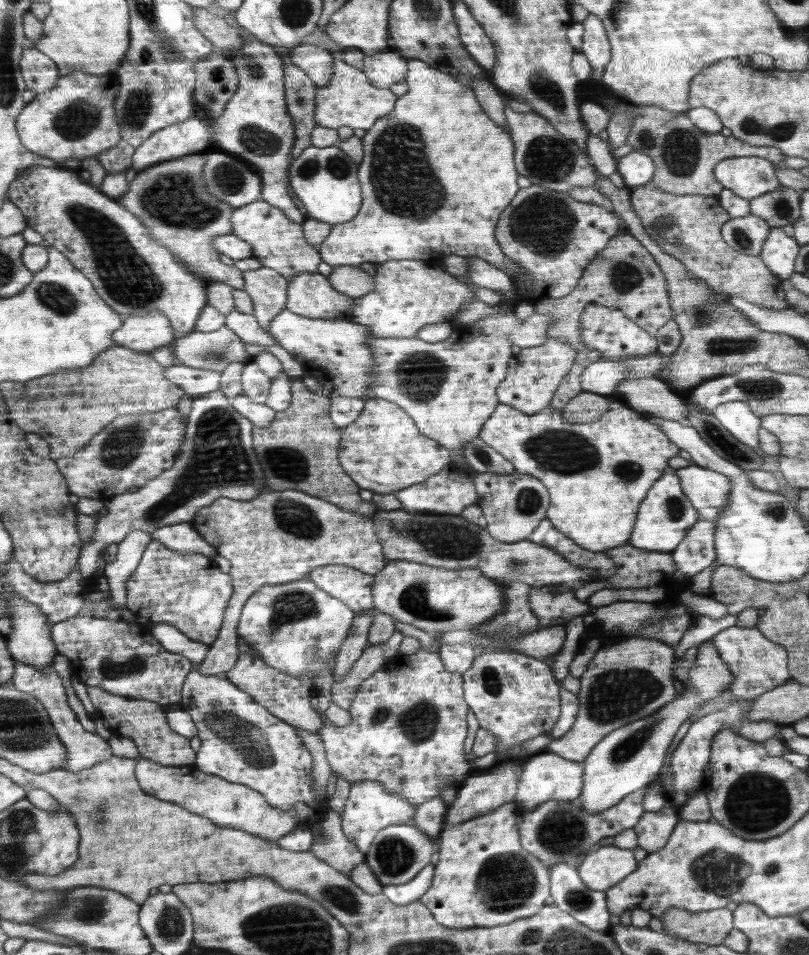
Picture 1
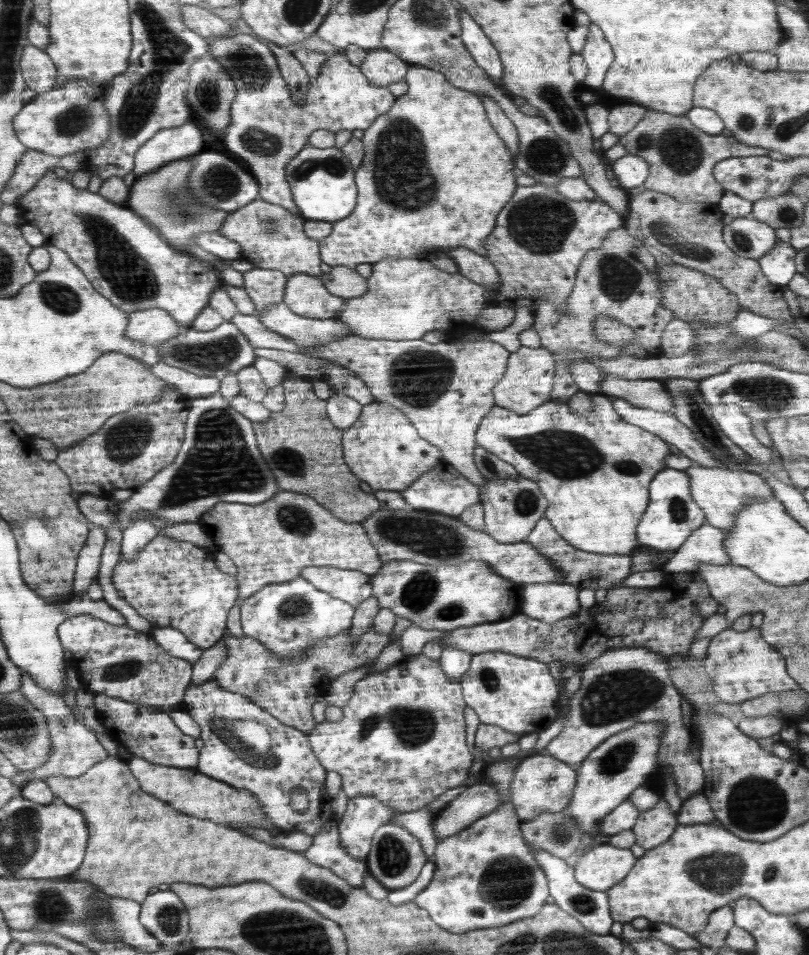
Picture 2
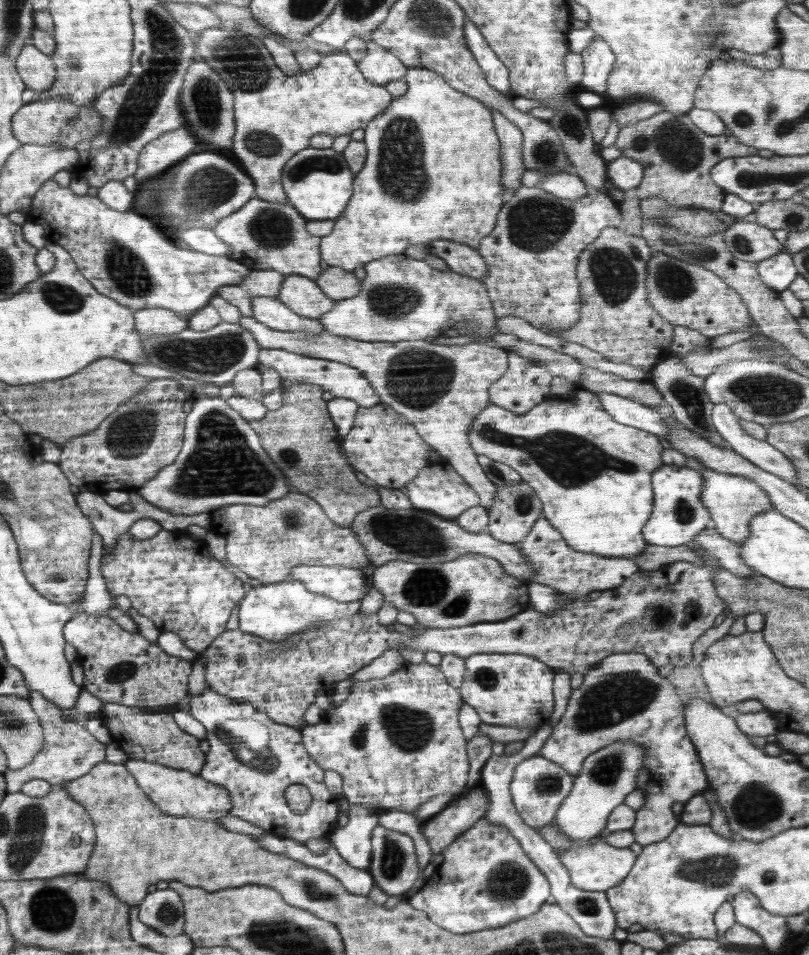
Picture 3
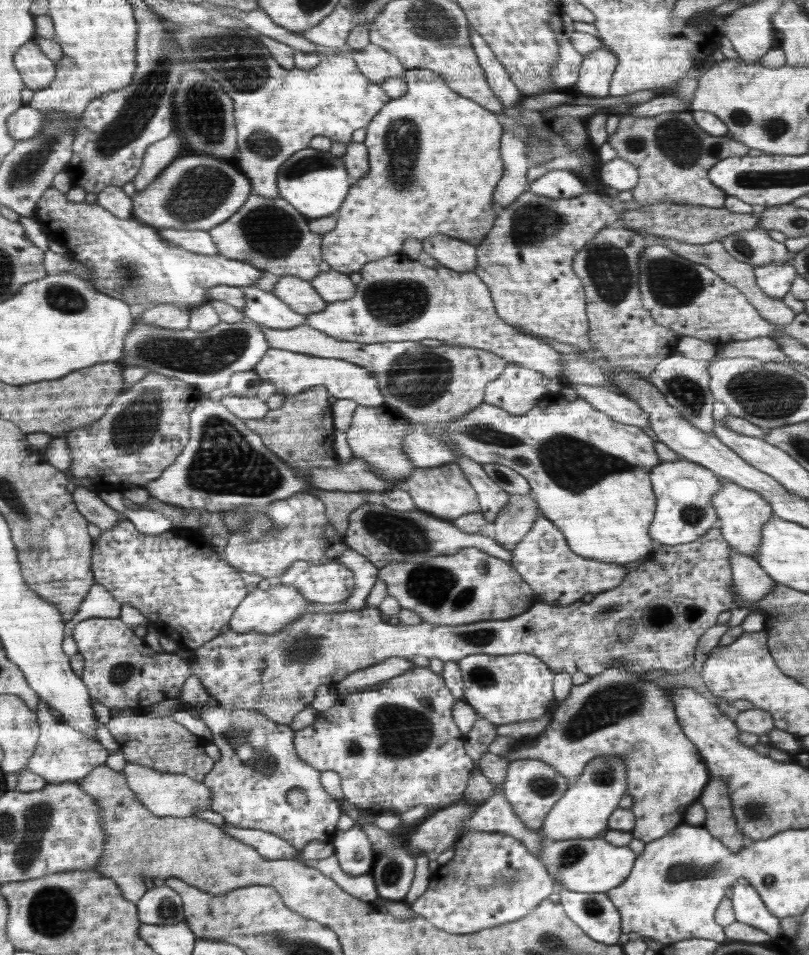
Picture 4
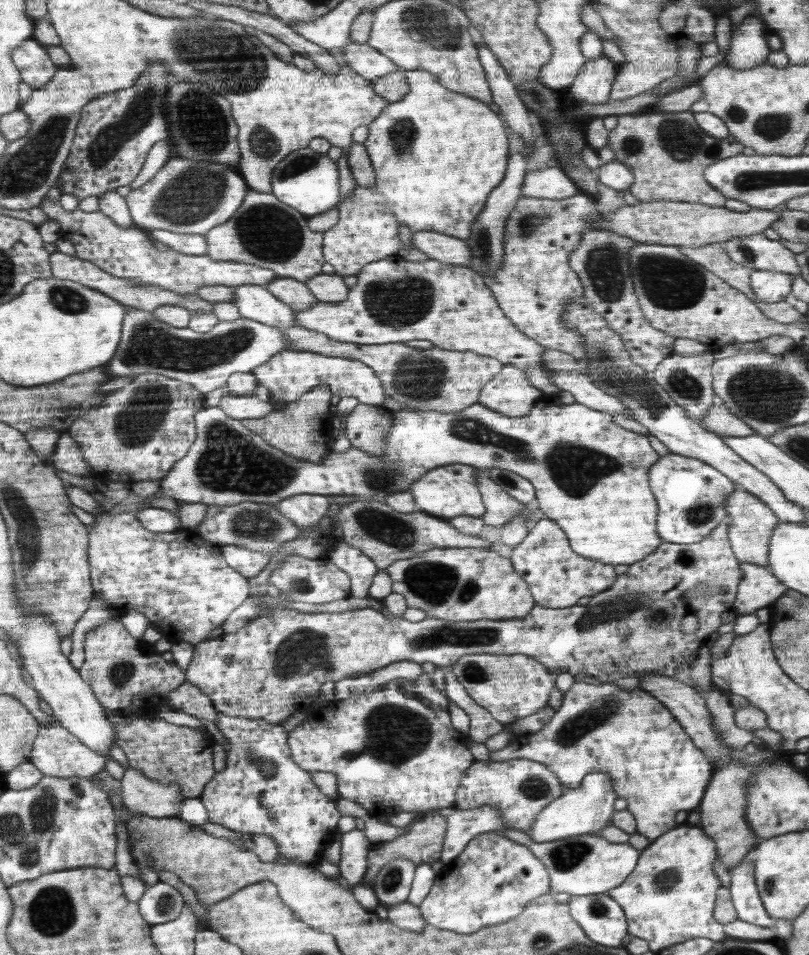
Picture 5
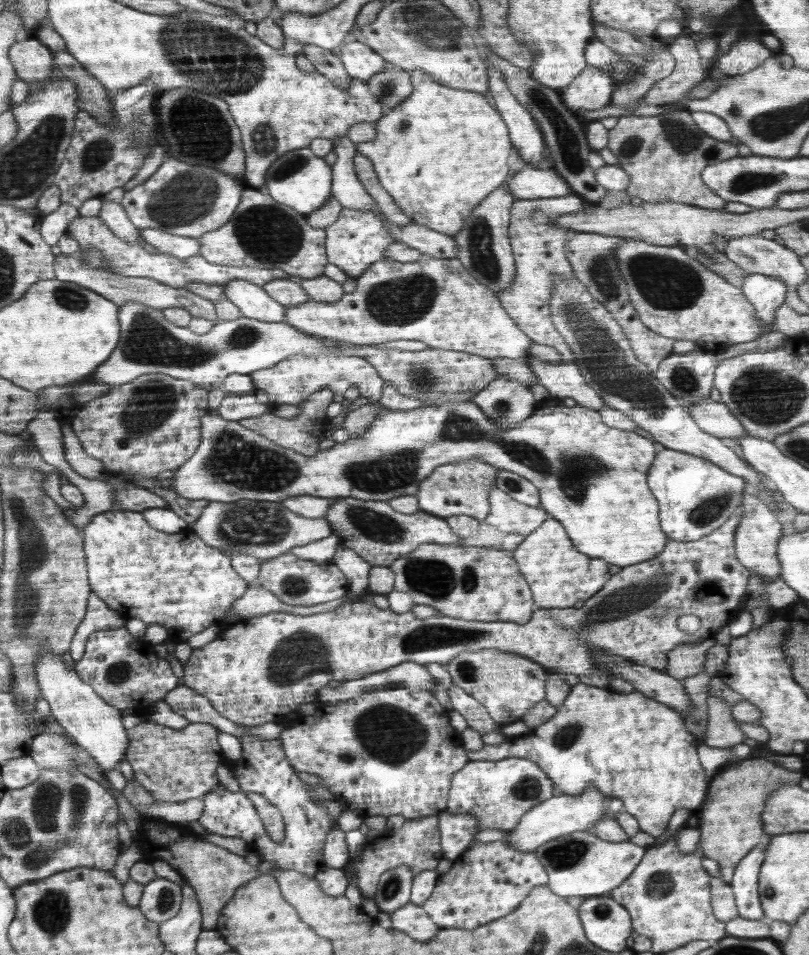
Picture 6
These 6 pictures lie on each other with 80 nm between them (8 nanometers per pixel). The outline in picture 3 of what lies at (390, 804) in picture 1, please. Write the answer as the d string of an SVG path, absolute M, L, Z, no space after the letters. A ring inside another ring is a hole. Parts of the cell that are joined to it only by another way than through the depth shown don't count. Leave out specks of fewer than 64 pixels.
M350 803L348 824L332 832L331 842L349 865L368 870L371 861L371 834L378 827L379 814L382 813L374 807Z

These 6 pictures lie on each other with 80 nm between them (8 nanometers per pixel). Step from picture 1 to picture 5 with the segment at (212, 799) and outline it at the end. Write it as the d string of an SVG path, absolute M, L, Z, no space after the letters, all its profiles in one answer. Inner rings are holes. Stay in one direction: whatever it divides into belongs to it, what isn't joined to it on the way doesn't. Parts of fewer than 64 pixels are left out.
M128 767L121 779L123 804L128 811L154 818L172 817L189 799L181 793L178 783L161 783L147 779L139 770Z

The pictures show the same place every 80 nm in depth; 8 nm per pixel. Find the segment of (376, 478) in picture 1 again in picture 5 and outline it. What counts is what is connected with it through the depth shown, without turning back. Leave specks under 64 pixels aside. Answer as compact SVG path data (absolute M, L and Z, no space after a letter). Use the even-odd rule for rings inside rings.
M358 403L355 409L346 417L342 434L348 438L351 446L359 448L370 454L383 454L385 452L385 436L393 424L393 413L383 406L372 406Z

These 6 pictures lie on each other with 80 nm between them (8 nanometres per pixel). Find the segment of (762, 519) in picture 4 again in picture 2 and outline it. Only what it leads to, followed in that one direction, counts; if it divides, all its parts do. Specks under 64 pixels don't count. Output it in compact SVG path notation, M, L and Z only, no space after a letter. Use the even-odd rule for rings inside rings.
M693 465L685 470L690 474L691 497L693 501L705 512L706 523L731 531L735 516L739 510L750 501L770 500L774 497L772 487L762 480L758 473L752 471L735 470L734 468L706 468Z

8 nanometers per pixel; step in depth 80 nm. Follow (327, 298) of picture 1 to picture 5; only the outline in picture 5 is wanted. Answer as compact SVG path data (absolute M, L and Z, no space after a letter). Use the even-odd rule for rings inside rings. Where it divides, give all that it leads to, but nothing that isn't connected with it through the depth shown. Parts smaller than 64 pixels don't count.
M280 277L266 286L274 296L281 299L294 311L302 312L317 305L317 298L309 289L306 282L294 278Z

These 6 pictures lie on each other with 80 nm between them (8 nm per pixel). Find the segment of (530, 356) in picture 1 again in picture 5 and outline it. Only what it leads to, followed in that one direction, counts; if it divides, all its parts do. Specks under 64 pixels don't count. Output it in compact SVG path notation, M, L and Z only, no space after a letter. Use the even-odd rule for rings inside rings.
M503 365L501 371L483 386L478 403L504 416L518 418L526 416L541 396L541 390L530 382L523 369Z

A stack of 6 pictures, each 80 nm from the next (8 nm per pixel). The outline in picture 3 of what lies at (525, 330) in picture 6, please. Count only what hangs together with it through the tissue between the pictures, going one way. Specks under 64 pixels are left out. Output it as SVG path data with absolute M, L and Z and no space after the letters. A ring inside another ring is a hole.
M522 185L506 199L498 212L494 230L480 243L477 251L486 262L488 271L482 279L496 317L517 316L527 320L542 332L553 335L564 332L578 319L582 306L580 283L578 283L576 265L582 251L586 249L602 231L609 227L618 227L621 223L619 204L611 197L592 191L586 197L570 201L558 198L540 187Z

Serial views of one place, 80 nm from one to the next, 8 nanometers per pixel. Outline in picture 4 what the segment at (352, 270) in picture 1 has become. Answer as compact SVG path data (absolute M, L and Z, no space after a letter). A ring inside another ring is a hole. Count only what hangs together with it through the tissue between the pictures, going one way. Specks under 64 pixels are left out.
M333 269L321 272L310 282L313 284L314 290L317 290L328 304L348 300L357 292L357 285L352 283L348 275Z

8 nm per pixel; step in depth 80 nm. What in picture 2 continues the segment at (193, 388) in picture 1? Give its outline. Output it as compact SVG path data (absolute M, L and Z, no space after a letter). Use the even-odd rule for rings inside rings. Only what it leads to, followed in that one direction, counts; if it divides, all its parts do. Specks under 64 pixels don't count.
M162 361L150 365L150 370L192 399L219 392L219 380L216 377L198 376L193 372L168 366Z

